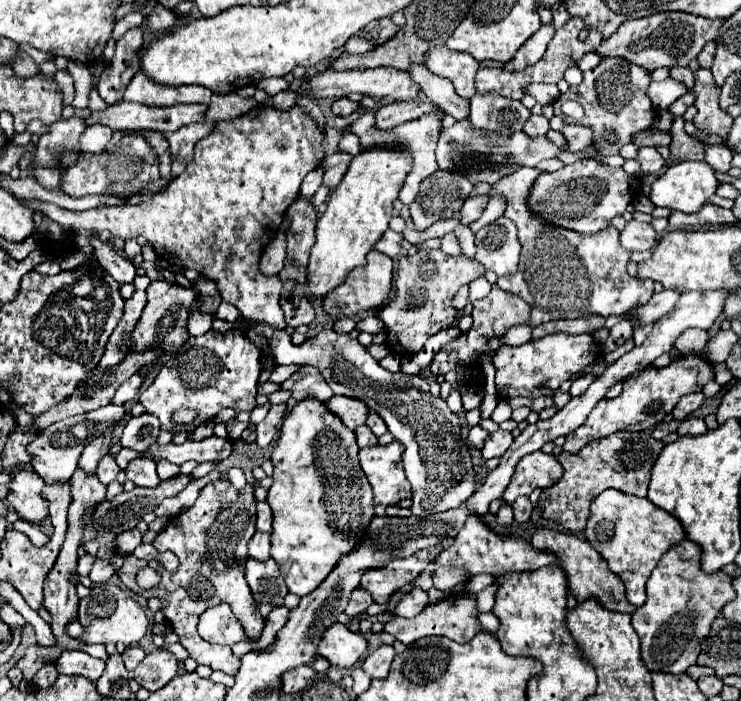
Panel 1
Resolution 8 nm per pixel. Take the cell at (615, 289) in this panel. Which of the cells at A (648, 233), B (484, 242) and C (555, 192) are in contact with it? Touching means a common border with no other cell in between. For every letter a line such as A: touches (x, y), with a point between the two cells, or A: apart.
A: touches (621, 243)
B: touches (520, 246)
C: touches (553, 223)

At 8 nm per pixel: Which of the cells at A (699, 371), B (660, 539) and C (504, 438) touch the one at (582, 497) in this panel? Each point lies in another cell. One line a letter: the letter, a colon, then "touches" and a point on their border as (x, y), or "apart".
A: touches (606, 436)
B: touches (602, 492)
C: apart

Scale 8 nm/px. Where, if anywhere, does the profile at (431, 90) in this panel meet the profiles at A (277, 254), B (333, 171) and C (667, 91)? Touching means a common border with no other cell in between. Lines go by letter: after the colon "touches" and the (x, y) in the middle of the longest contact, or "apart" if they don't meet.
A: apart
B: apart
C: apart

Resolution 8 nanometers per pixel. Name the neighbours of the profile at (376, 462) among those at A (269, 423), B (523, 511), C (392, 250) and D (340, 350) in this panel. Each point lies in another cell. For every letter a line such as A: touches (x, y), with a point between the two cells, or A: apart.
A: apart
B: apart
C: apart
D: touches (403, 466)

